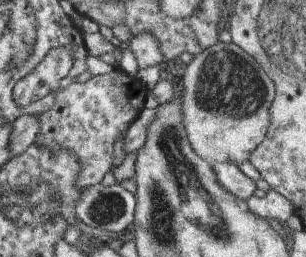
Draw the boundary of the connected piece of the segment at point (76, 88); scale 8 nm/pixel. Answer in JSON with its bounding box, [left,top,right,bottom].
[36,68,149,190]

